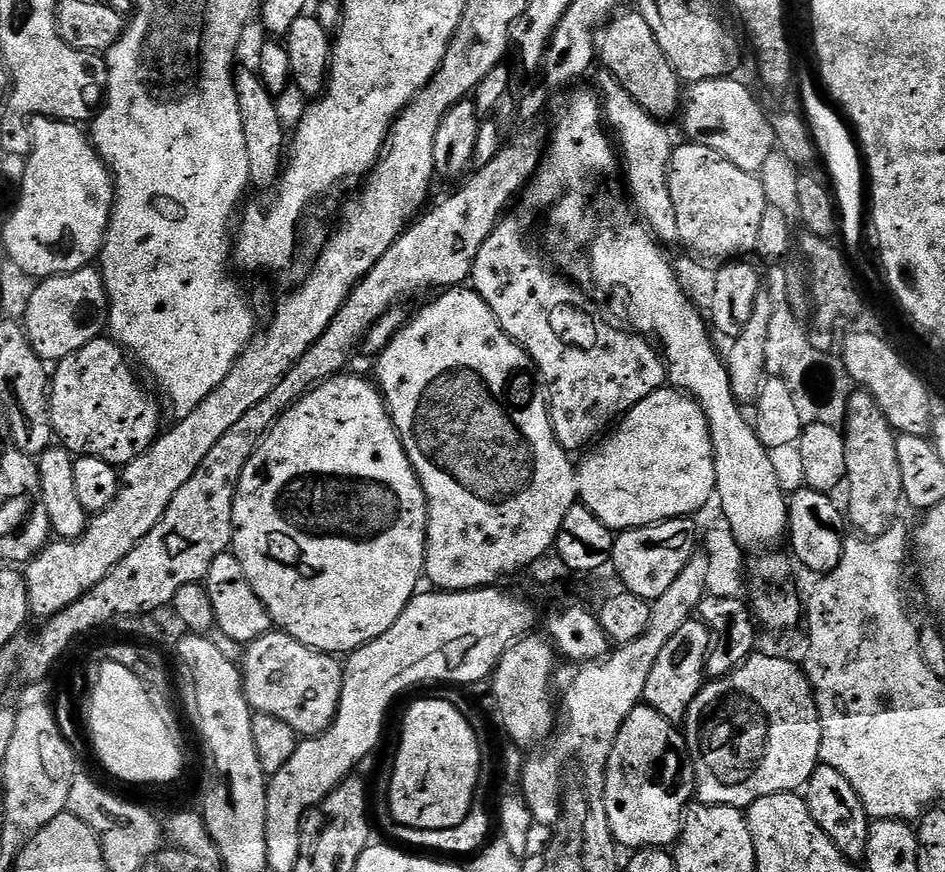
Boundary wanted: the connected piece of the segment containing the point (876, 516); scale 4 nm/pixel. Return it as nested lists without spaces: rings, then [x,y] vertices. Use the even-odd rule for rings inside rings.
[[[863,390],[853,391],[852,401],[846,404],[846,427],[843,429],[846,440],[846,488],[848,492],[848,508],[846,504],[846,516],[857,533],[871,538],[880,536],[897,519],[896,516],[902,507],[904,500],[902,470],[899,469],[898,458],[896,457],[897,433],[888,427],[881,411],[876,407],[869,392]]]

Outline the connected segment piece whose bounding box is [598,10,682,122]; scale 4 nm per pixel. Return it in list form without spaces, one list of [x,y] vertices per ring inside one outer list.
[[[625,11],[623,14],[617,15],[599,33],[598,36],[598,60],[601,65],[610,74],[614,74],[614,78],[618,78],[618,82],[622,82],[622,86],[626,86],[626,94],[630,94],[630,98],[634,98],[634,102],[638,102],[638,106],[642,106],[647,112],[656,117],[661,122],[668,122],[672,115],[679,113],[682,108],[682,81],[676,75],[676,71],[670,66],[670,62],[666,58],[666,54],[662,54],[662,46],[658,46],[658,38],[654,38],[654,30],[650,30],[650,26],[646,22],[646,18],[639,11]]]

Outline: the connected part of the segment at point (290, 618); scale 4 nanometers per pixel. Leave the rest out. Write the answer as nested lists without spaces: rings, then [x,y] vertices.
[[[348,375],[333,376],[325,384],[320,384],[306,393],[293,408],[282,414],[280,421],[256,447],[256,452],[246,462],[242,478],[236,487],[230,545],[230,550],[236,555],[238,562],[242,562],[242,570],[246,570],[250,586],[254,586],[254,594],[262,598],[273,625],[298,642],[329,654],[353,652],[363,644],[374,642],[374,638],[386,634],[386,630],[390,630],[390,626],[398,622],[398,614],[406,610],[406,606],[421,587],[428,545],[428,499],[406,454],[404,443],[396,433],[388,406],[380,395],[379,387],[371,379],[368,381],[360,376]]]

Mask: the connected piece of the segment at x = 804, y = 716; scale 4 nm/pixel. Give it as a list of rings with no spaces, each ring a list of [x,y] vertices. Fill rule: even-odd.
[[[751,655],[739,668],[734,669],[728,676],[720,679],[709,679],[701,688],[694,702],[688,708],[686,717],[686,752],[690,757],[692,772],[696,776],[695,799],[701,804],[725,804],[731,808],[747,810],[758,798],[766,798],[783,792],[799,793],[807,785],[808,779],[821,763],[820,747],[822,746],[822,722],[816,705],[816,694],[812,691],[812,683],[799,663],[791,664],[780,656]]]

